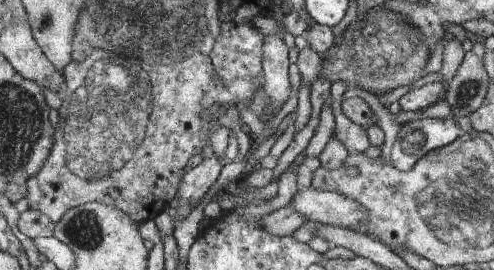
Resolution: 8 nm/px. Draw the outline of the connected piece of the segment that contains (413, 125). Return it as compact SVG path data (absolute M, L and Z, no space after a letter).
M419 118L400 126L391 150L391 162L399 171L411 171L434 149L451 145L462 131L455 118Z

